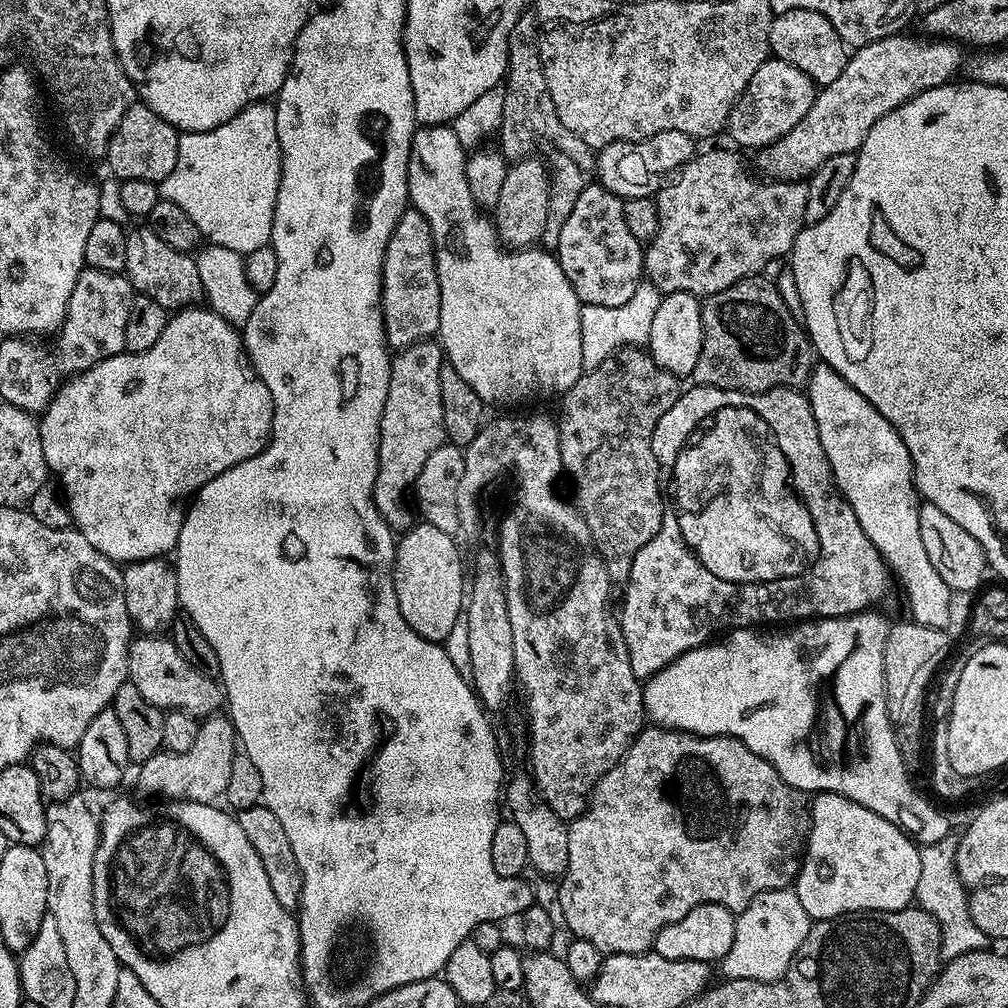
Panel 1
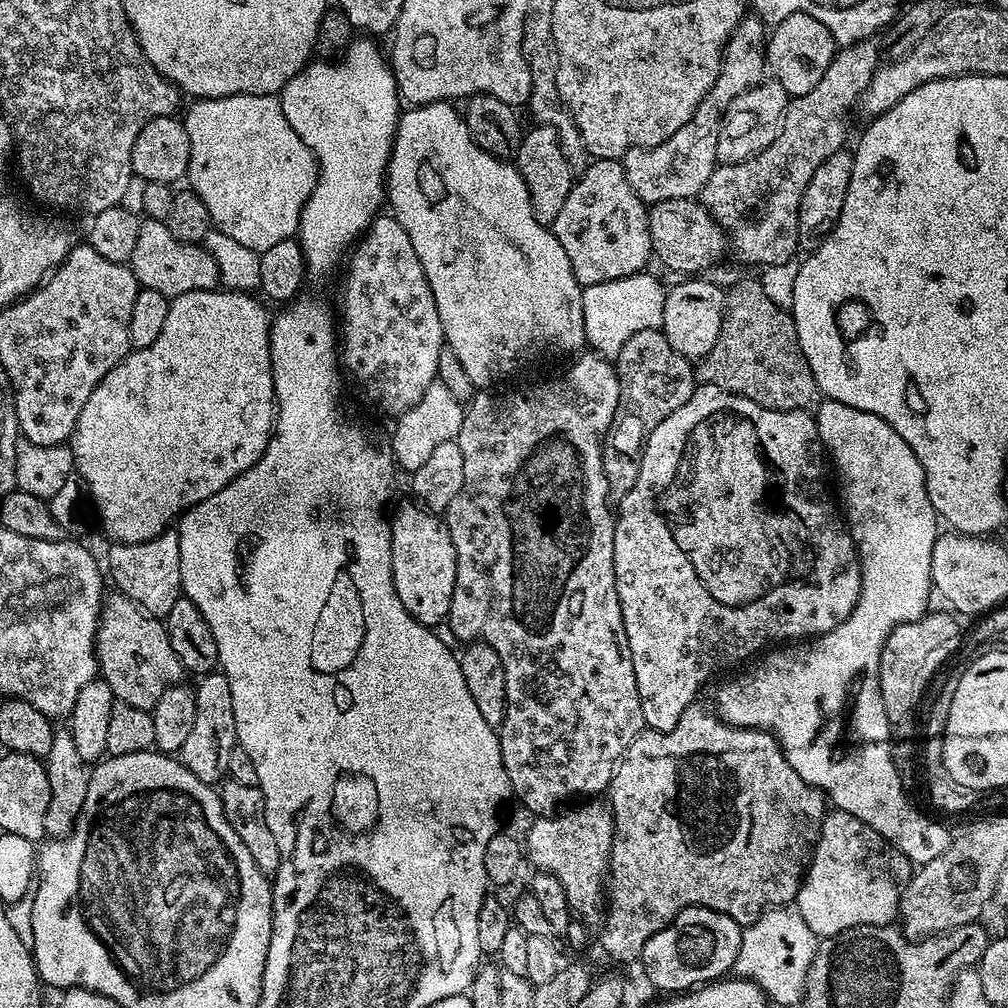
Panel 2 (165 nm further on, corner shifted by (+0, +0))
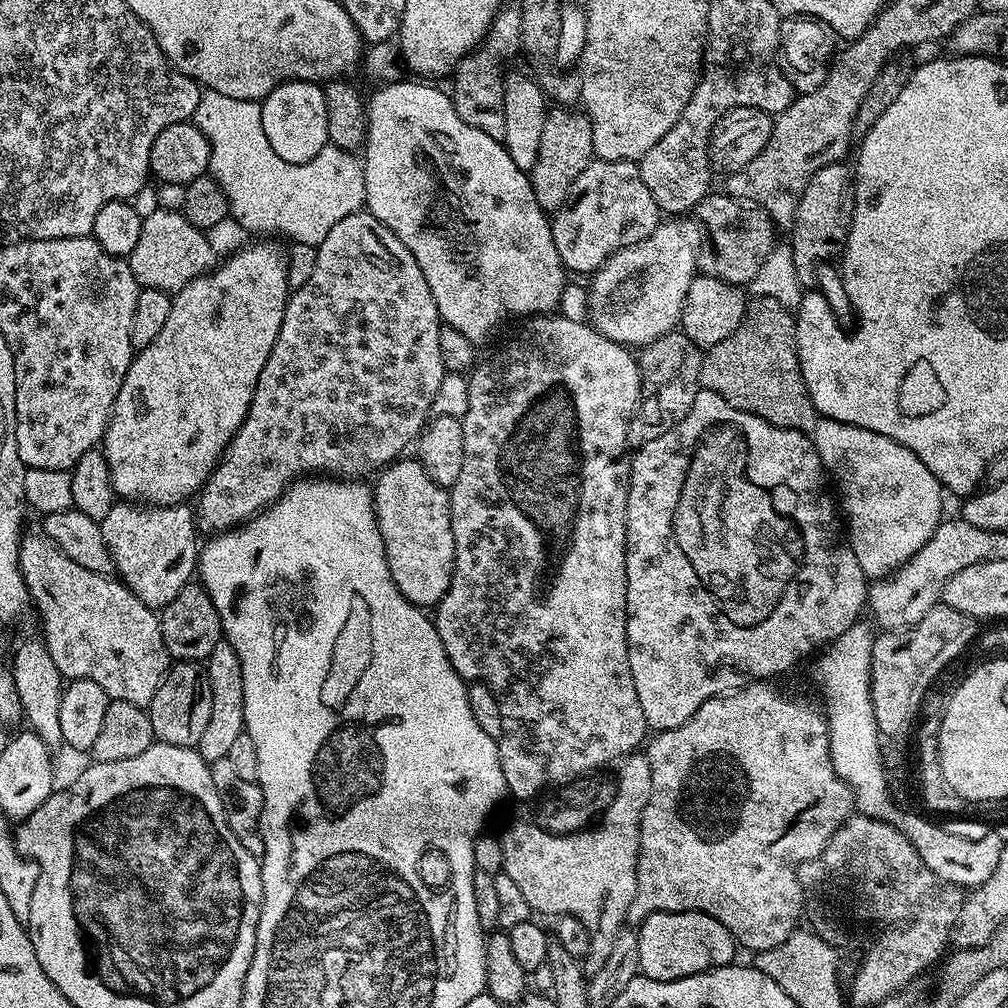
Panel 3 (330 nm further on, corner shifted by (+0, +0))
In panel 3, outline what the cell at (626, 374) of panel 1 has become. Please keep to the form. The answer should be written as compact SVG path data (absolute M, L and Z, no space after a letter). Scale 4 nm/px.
M682 330L667 332L662 338L639 349L642 395L636 415L628 423L628 438L633 445L639 446L658 438L658 434L666 434L666 430L686 418L686 410L690 410L694 394L701 390L701 359L702 349Z

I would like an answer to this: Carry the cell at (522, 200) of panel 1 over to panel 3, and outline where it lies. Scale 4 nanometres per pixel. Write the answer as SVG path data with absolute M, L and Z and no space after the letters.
M556 106L546 118L546 126L542 126L542 142L538 144L538 158L530 169L530 179L534 198L538 198L538 206L545 214L554 214L566 202L566 194L570 194L570 186L586 170L586 166L594 159L592 150L592 121L583 111L577 112L568 106Z

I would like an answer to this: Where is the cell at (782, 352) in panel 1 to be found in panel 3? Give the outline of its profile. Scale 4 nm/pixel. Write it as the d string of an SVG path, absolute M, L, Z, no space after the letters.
M774 298L749 299L738 330L703 353L700 386L722 394L732 408L766 418L766 422L774 426L810 434L818 419L800 369L796 317L793 309L774 302Z

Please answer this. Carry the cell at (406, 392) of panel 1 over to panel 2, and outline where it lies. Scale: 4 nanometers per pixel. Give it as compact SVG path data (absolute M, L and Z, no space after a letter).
M439 382L430 385L426 392L410 406L410 410L403 412L395 421L396 429L392 432L390 447L392 459L396 461L401 469L405 468L408 474L413 474L420 466L425 465L430 459L430 454L442 442L455 440L457 434L462 430L462 422L466 408L446 390Z

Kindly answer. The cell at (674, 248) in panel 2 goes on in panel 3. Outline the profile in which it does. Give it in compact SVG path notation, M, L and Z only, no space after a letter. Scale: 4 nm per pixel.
M719 195L705 196L694 209L694 216L704 223L704 232L708 235L696 253L696 267L703 275L713 276L727 284L751 285L762 262L766 262L772 249L777 247L778 229L763 208L751 202L741 202L735 196Z

